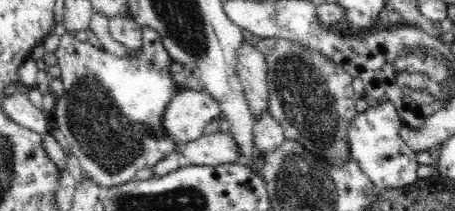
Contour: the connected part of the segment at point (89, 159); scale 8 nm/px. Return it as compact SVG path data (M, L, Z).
M143 27L143 52L134 58L116 57L104 49L97 48L77 37L63 34L55 56L61 69L64 93L55 99L55 105L49 114L52 124L65 135L69 149L78 161L83 175L107 188L123 185L134 179L143 167L154 167L165 155L173 152L181 143L173 141L164 132L162 113L175 95L174 81L169 71L172 58L163 46L161 38L153 28Z

